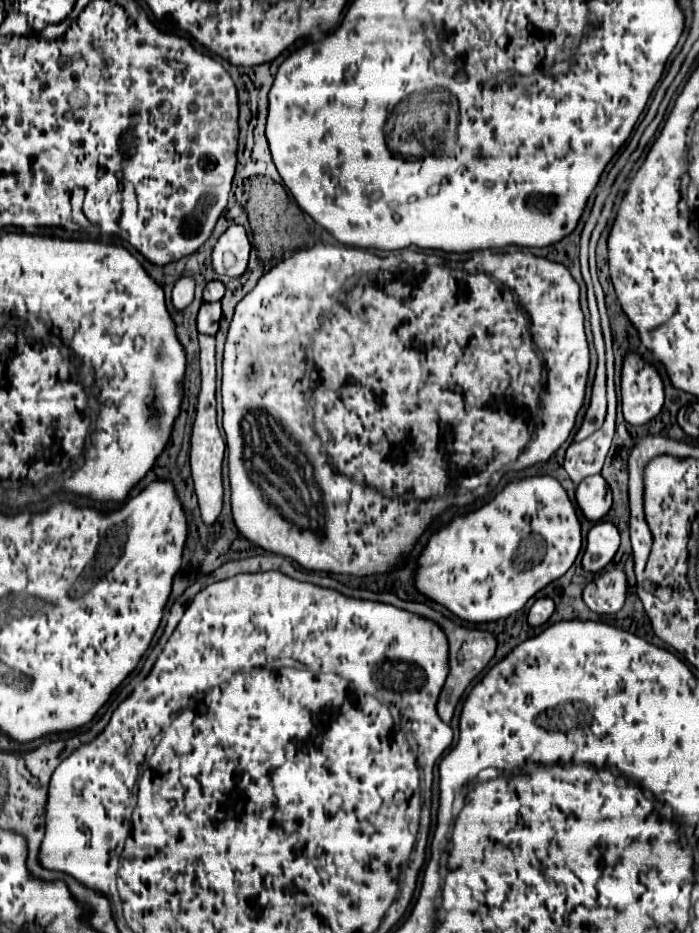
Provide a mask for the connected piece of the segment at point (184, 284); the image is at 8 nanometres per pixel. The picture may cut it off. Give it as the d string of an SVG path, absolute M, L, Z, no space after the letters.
M191 275L181 277L173 287L173 305L177 309L185 309L193 301L193 293L195 293L195 279Z

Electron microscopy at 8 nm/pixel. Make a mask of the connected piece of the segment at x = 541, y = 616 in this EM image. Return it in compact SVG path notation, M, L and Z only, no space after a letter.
M539 597L539 599L535 599L533 607L529 609L527 621L529 621L529 625L533 625L533 627L543 625L543 623L553 615L553 611L555 611L553 599L551 599L551 597Z

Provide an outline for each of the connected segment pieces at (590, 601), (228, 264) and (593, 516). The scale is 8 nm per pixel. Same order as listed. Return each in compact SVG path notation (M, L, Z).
M621 567L599 573L591 579L583 591L583 599L595 613L617 613L627 601L627 575Z
M243 225L227 227L211 253L213 269L217 275L239 277L245 273L251 253L251 241Z
M601 475L583 479L575 491L575 497L589 521L601 521L611 509L611 489Z

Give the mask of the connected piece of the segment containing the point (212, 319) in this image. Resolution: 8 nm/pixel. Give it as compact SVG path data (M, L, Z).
M203 303L197 315L197 329L199 333L215 335L219 329L219 319L221 319L221 303Z

